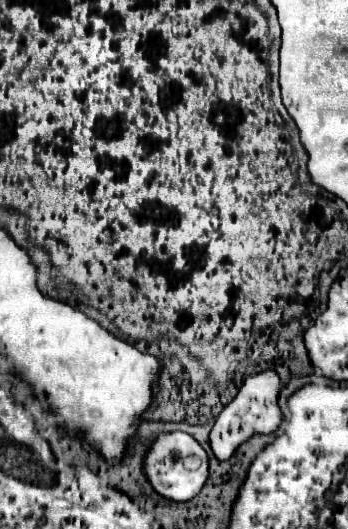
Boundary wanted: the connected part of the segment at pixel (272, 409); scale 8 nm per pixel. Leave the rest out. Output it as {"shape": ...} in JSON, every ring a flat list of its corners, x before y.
{"shape":[[265,370,255,376,249,376,239,394,223,408,219,414,213,430,211,430,211,448,219,460,227,460,247,438,255,434,273,434,281,422,283,422,283,412,277,404,279,392,283,388,283,382,279,380,279,374,275,370]]}

